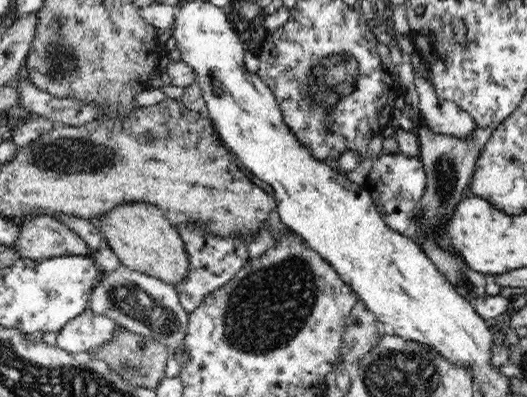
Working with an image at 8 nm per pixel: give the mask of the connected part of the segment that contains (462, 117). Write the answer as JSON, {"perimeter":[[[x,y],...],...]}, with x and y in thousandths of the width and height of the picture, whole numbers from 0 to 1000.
{"perimeter":[[[787,131],[776,151],[786,169],[786,212],[795,239],[797,305],[820,332],[854,345],[888,348],[903,327],[901,302],[890,282],[877,277],[861,257],[839,252],[829,239],[824,214],[801,194],[797,139]]]}

